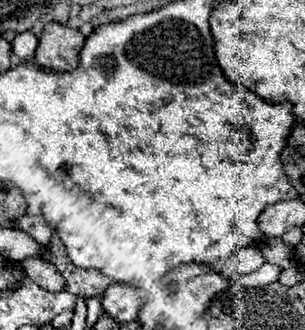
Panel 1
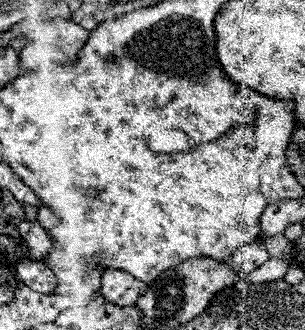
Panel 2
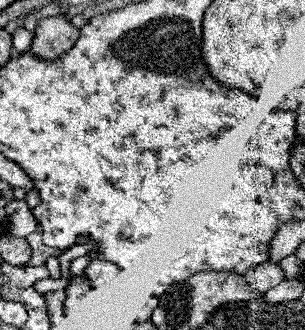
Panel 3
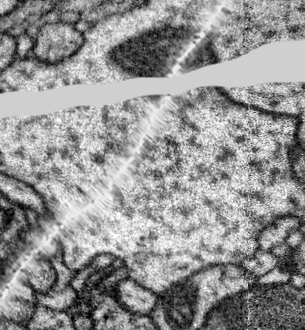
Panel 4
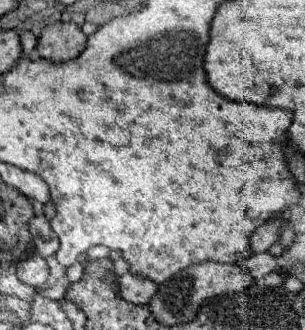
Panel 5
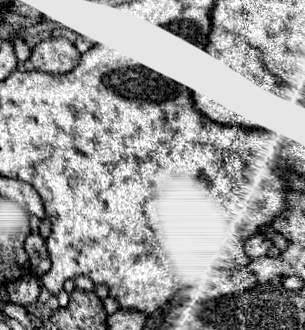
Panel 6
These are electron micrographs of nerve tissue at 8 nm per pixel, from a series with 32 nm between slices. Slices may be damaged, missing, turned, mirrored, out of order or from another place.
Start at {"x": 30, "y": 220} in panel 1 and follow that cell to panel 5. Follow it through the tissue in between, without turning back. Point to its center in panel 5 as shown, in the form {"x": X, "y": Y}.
{"x": 45, "y": 242}

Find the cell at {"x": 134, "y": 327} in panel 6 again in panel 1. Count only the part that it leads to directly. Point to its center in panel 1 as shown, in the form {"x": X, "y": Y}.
{"x": 121, "y": 303}

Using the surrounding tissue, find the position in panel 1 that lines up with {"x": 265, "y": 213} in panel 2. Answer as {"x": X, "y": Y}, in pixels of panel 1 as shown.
{"x": 260, "y": 217}

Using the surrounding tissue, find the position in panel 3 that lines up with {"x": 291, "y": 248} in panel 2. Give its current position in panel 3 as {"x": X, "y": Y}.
{"x": 304, "y": 268}

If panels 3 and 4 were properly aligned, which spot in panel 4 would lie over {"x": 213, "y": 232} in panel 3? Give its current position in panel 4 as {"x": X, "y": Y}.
{"x": 204, "y": 221}

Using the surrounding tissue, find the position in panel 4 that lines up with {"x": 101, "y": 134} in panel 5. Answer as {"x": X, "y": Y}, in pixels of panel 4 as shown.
{"x": 98, "y": 152}

